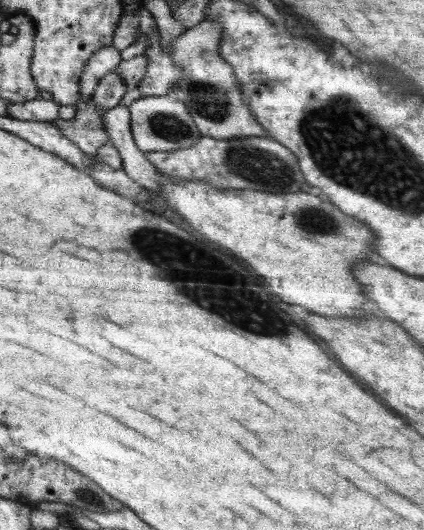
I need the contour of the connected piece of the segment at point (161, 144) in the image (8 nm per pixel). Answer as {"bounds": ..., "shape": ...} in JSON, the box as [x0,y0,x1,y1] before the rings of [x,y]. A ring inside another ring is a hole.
{"bounds":[129,94,203,152],"shape":[[[172,94],[162,96],[142,96],[129,105],[131,132],[136,147],[143,152],[170,152],[192,147],[203,136],[196,127],[184,102]]]}

